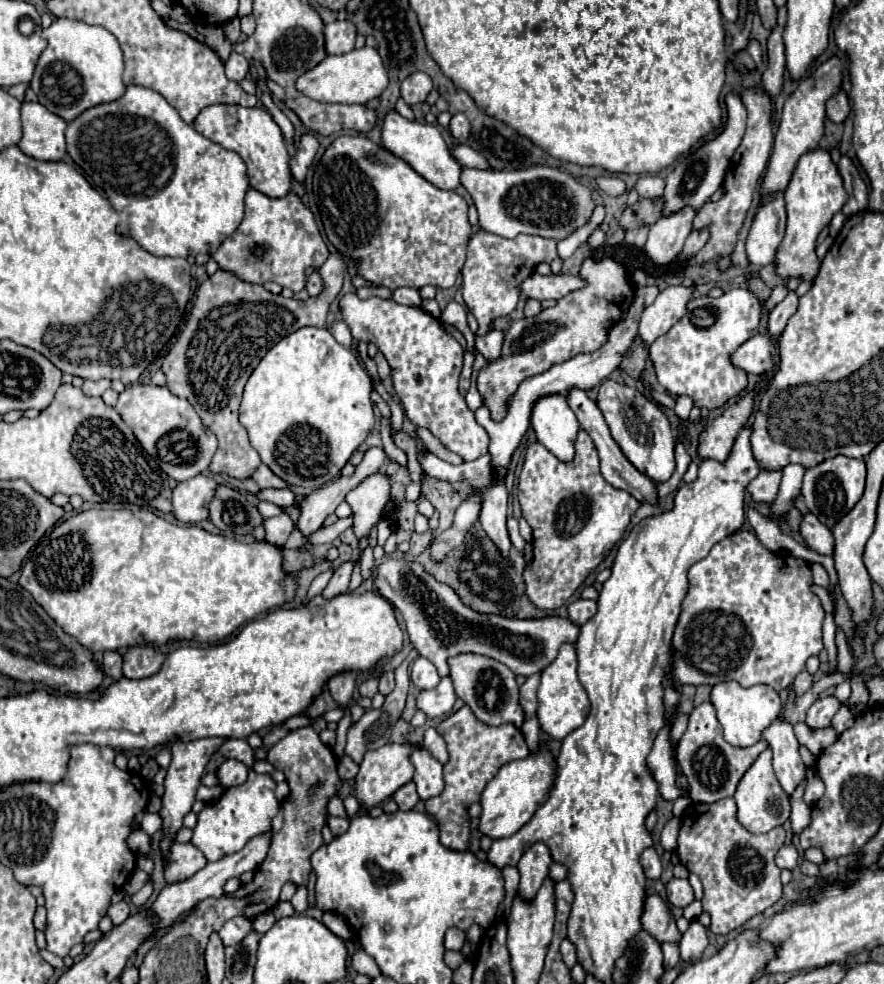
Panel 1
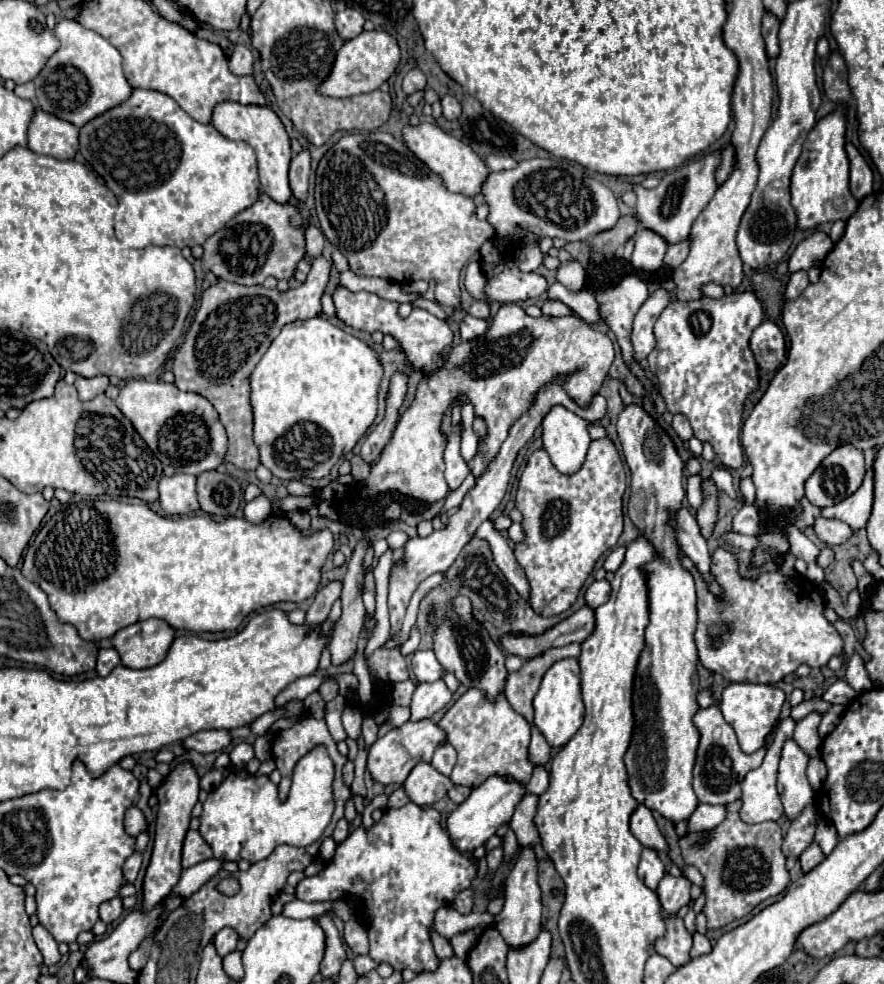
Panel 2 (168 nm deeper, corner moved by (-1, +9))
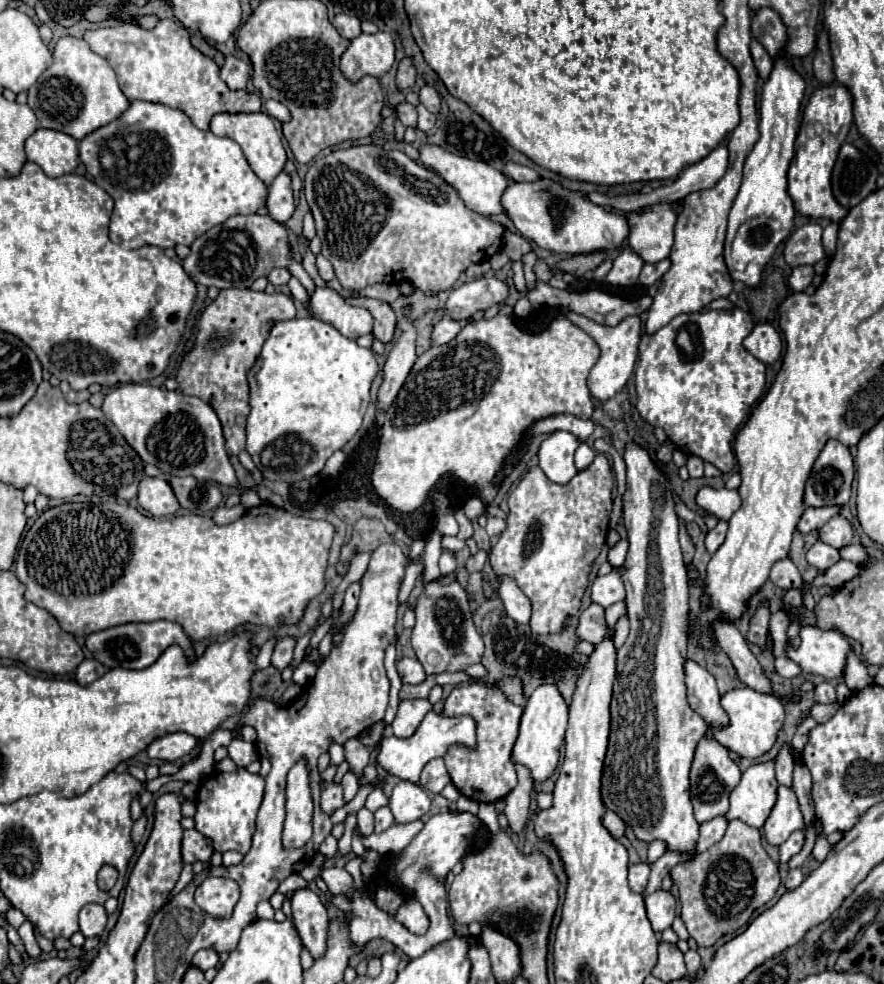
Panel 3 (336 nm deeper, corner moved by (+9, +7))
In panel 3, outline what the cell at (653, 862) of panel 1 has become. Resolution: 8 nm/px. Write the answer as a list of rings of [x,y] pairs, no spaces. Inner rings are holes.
[[[639,862],[629,868],[629,886],[633,892],[643,892],[649,880],[649,866],[645,862]]]

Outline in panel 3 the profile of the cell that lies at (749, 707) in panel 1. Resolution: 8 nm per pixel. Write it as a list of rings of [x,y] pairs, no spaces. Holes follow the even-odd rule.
[[[743,686],[743,688],[727,692],[721,698],[721,706],[729,714],[731,724],[723,730],[713,728],[715,740],[719,744],[735,750],[743,758],[759,758],[759,756],[763,756],[765,752],[769,752],[773,748],[773,744],[777,740],[777,734],[779,734],[779,730],[783,728],[783,722],[785,722],[783,704],[775,696],[761,694],[761,692],[755,692],[747,686]]]

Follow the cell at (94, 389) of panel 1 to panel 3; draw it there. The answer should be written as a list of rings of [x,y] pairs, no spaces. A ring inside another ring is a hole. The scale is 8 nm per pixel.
[[[61,382],[61,384],[59,384],[59,388],[61,388],[61,392],[63,392],[63,396],[65,396],[65,400],[67,400],[69,404],[85,402],[85,400],[89,400],[89,396],[91,396],[87,390],[81,390],[81,392],[71,390],[71,386],[69,386],[67,382]]]

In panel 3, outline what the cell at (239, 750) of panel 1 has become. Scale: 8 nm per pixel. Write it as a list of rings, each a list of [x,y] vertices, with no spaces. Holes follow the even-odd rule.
[[[175,732],[175,734],[165,734],[157,740],[153,740],[147,746],[147,756],[155,758],[155,760],[165,760],[165,762],[173,762],[177,758],[187,756],[193,748],[195,748],[197,740],[191,734],[185,732]]]

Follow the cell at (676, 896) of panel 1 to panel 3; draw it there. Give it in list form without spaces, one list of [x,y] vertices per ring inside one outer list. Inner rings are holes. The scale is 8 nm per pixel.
[[[657,890],[645,898],[645,910],[647,918],[651,922],[651,928],[655,932],[663,932],[665,928],[671,928],[675,918],[675,898],[671,892]]]

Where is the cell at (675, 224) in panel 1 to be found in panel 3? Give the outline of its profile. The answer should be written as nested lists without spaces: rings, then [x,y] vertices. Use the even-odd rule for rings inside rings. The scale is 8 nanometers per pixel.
[[[625,248],[615,260],[613,260],[613,268],[611,272],[605,276],[605,282],[611,286],[621,286],[621,288],[629,288],[637,282],[639,272],[643,268],[643,260],[631,252],[629,248]]]

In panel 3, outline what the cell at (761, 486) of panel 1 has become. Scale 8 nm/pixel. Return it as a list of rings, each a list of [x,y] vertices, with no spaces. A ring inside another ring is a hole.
[[[703,486],[697,492],[695,502],[701,510],[705,510],[707,514],[713,514],[721,520],[729,520],[731,514],[741,506],[741,498],[739,498],[737,490],[727,490],[727,488],[715,490],[709,486]]]

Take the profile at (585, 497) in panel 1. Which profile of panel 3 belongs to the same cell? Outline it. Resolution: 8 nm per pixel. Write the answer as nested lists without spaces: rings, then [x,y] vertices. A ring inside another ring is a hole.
[[[603,454],[595,456],[589,468],[581,470],[569,484],[553,484],[539,466],[531,468],[509,496],[507,528],[499,542],[489,552],[489,562],[499,576],[511,576],[523,594],[533,594],[535,616],[541,616],[541,634],[559,634],[565,630],[567,618],[575,616],[581,608],[581,598],[589,586],[589,572],[593,560],[599,556],[609,530],[609,516],[613,508],[613,472]]]

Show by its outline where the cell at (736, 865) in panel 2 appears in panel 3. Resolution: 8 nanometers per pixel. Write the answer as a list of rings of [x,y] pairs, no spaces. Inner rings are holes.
[[[731,820],[723,840],[691,862],[677,864],[671,876],[679,888],[681,920],[695,942],[705,948],[713,946],[723,936],[737,934],[741,926],[747,926],[753,914],[775,896],[781,884],[779,868],[767,856],[759,830],[741,820]]]

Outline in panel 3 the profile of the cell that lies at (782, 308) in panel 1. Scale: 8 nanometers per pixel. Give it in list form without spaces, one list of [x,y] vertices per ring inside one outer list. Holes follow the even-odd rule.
[[[797,266],[793,268],[793,274],[789,278],[789,286],[795,290],[795,292],[803,292],[811,280],[813,280],[813,266]]]

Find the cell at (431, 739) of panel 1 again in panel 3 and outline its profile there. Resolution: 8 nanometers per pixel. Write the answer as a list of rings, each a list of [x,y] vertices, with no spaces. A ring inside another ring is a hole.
[[[435,758],[431,760],[423,772],[421,772],[421,780],[419,780],[419,786],[423,786],[423,790],[427,792],[441,792],[447,784],[451,782],[451,776],[443,764],[443,758]]]

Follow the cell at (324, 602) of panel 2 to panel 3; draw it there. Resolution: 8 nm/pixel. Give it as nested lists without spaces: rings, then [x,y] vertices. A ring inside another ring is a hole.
[[[283,638],[275,650],[273,650],[273,656],[271,656],[271,666],[275,666],[277,670],[285,670],[291,662],[291,656],[293,656],[293,646],[295,646],[295,640],[293,638]]]

